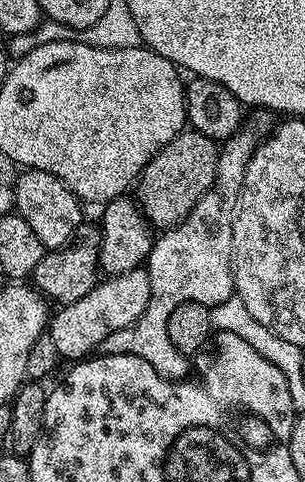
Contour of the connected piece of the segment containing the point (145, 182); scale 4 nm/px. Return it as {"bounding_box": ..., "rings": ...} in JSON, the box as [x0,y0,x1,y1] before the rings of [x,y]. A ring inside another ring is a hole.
{"bounding_box":[132,129,219,229],"rings":[[[193,129],[168,141],[136,180],[132,195],[146,222],[154,229],[169,229],[183,223],[192,213],[196,201],[207,191],[218,172],[219,144]]]}

